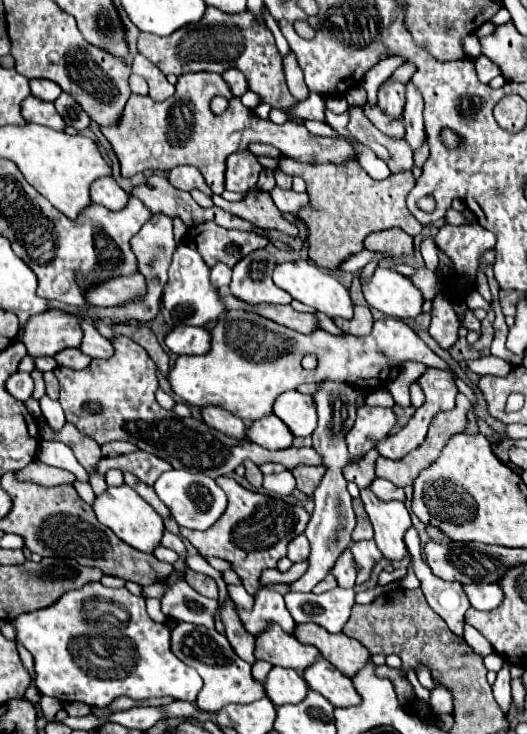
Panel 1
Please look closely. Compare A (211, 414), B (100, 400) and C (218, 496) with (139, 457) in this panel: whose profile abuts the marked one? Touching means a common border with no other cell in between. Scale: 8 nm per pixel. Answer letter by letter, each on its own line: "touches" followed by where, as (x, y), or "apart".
A: apart
B: touches (158, 457)
C: touches (160, 475)

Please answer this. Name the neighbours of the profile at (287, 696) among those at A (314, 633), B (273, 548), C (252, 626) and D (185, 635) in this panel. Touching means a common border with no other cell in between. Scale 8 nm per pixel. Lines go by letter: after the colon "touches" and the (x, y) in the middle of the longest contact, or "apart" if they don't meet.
A: apart
B: apart
C: apart
D: touches (263, 689)

